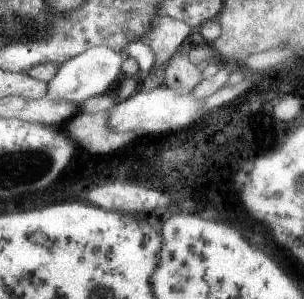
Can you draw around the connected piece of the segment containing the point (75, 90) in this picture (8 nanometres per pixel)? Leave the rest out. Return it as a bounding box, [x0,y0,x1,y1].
[48,45,123,103]

